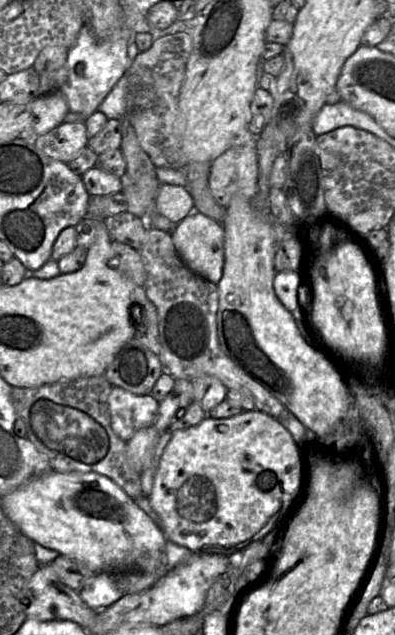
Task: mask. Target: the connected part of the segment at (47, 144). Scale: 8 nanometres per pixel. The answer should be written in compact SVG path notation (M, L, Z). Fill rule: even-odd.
M63 122L49 132L34 138L34 144L45 155L68 163L88 145L85 123Z

